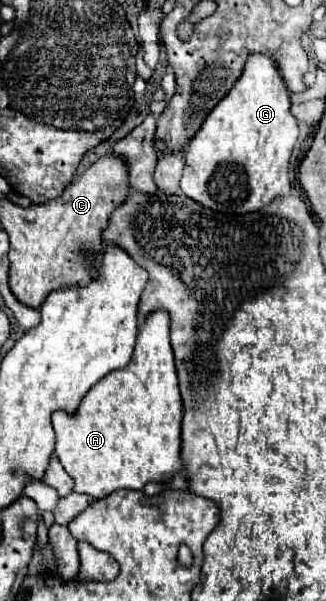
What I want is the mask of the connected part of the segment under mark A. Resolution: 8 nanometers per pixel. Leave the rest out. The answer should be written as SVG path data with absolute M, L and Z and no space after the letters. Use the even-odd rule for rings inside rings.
M153 310L151 314L145 316L139 334L137 334L137 344L135 344L135 352L131 362L121 368L121 370L113 370L109 376L105 376L103 380L99 380L83 398L83 402L77 406L77 410L73 414L59 410L53 414L53 428L55 428L55 454L59 456L63 468L67 470L67 474L75 480L75 492L83 492L89 494L93 498L105 498L111 492L119 490L119 488L129 488L129 490L143 490L145 484L149 482L165 482L171 480L173 474L177 474L183 466L181 458L179 458L179 450L181 450L181 414L183 414L183 404L181 404L181 394L179 394L179 384L177 384L177 372L175 372L175 362L173 362L173 350L169 344L169 312L167 310Z

